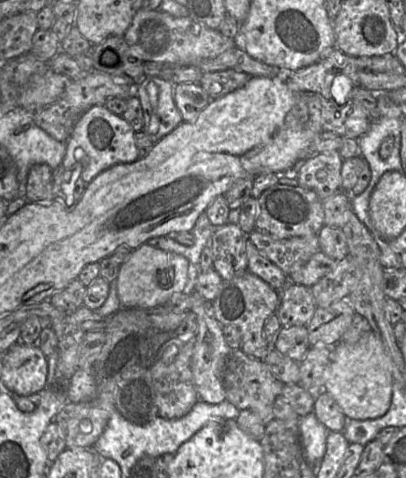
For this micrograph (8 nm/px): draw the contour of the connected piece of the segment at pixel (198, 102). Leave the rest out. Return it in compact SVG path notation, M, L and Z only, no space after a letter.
M199 83L174 85L174 101L181 113L183 122L193 122L211 101Z

